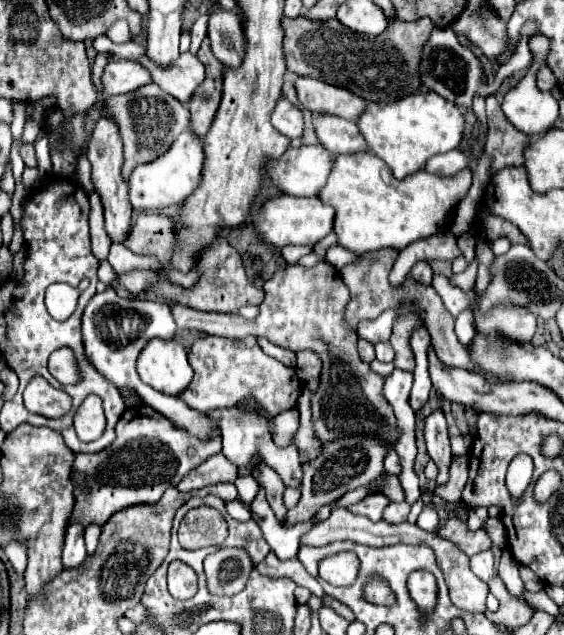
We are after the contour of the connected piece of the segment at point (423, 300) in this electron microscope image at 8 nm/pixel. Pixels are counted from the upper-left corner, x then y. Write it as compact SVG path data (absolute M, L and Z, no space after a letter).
M376 250L376 252L370 252L370 254L360 254L358 262L350 262L350 266L344 266L340 270L342 280L350 288L350 296L352 296L348 306L346 306L348 324L352 328L356 328L356 324L362 320L362 314L380 314L388 308L396 308L400 312L398 318L394 320L394 328L392 328L392 348L396 352L396 356L394 356L396 368L402 368L402 370L408 370L408 372L414 370L414 354L410 350L410 334L418 326L426 326L426 330L432 336L434 352L444 364L474 370L466 348L456 338L454 318L450 316L450 312L446 312L442 298L436 294L436 290L432 286L424 286L420 282L414 282L410 278L410 274L406 276L404 284L400 284L400 286L392 286L388 282L388 274L390 274L396 258L398 258L398 250Z

